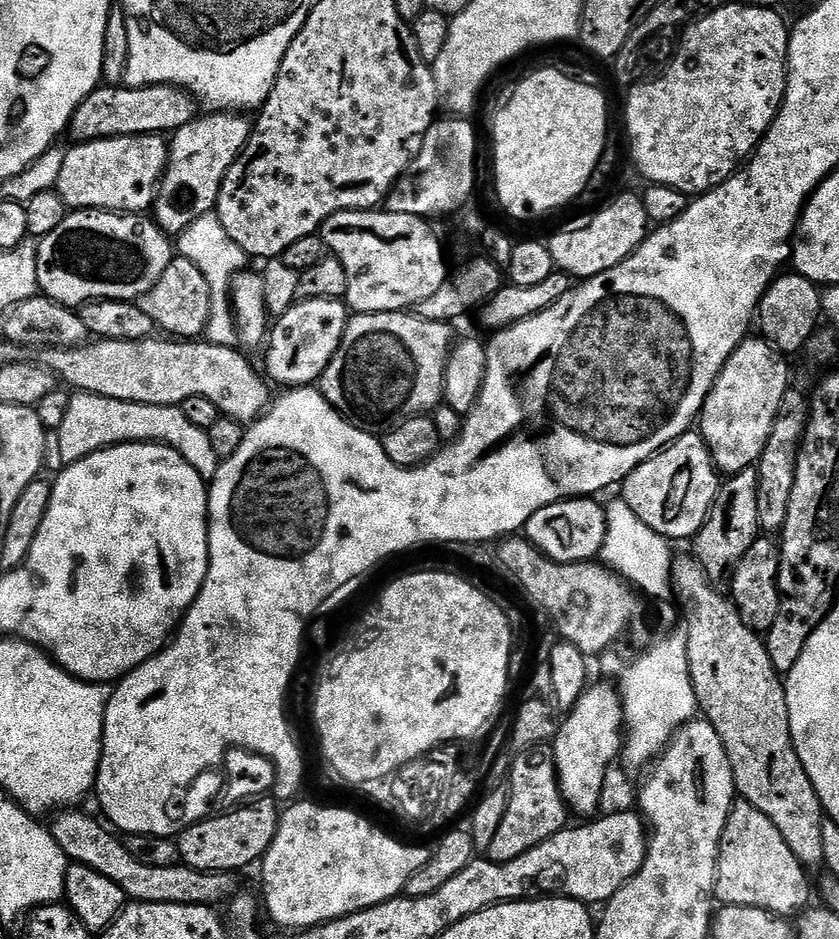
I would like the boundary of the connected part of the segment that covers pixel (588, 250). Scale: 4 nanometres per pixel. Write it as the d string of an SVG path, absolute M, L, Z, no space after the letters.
M628 192L625 196L614 197L589 224L572 228L569 232L556 232L552 237L547 237L546 243L550 258L554 258L556 271L565 272L581 281L594 278L621 264L645 240L649 231L650 221L643 199L637 193L635 196Z

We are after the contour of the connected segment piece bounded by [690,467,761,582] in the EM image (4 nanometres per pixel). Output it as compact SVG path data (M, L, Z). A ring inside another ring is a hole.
M755 467L742 470L728 476L716 492L716 501L712 504L706 522L691 541L691 551L704 573L714 582L727 577L735 569L736 563L754 546L761 535L758 522L758 478Z

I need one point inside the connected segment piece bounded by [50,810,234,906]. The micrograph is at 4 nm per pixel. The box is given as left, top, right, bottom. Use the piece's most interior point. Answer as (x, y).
(83, 840)

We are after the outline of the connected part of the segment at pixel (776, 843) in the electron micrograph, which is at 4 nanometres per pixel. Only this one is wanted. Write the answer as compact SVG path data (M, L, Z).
M743 802L733 804L732 813L728 815L728 821L720 839L720 856L716 859L714 896L721 905L754 906L767 912L775 912L778 916L791 917L791 912L799 913L801 910L807 909L810 904L808 878L804 872L806 872L805 867L800 860L794 858L792 851L786 846L782 834L778 834L778 826L774 826L774 822L770 822L770 818L766 818L766 814L762 814L762 810Z

